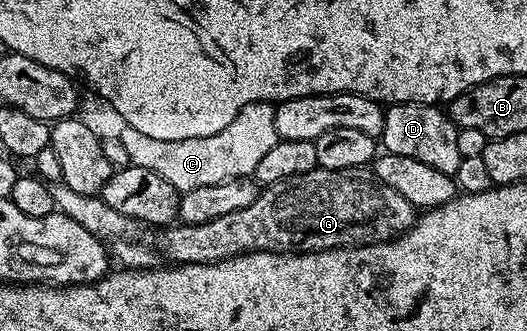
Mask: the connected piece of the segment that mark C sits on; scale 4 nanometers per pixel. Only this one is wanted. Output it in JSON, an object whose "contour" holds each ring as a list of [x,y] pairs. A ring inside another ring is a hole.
{"contour":[[[259,101],[247,105],[234,119],[234,123],[222,127],[218,135],[206,135],[202,139],[150,139],[150,135],[142,135],[142,131],[134,131],[134,127],[124,125],[118,136],[130,154],[132,164],[146,167],[146,171],[154,171],[154,175],[162,175],[166,183],[170,183],[181,191],[194,187],[210,187],[210,183],[222,183],[235,177],[252,177],[258,162],[266,156],[266,151],[277,143],[274,115],[276,105],[267,101]]]}

